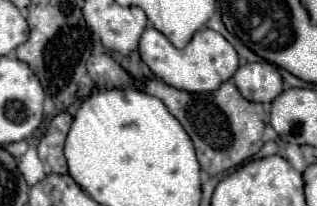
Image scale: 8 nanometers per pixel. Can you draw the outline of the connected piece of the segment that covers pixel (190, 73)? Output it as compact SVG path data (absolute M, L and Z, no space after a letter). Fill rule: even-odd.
M149 25L139 41L139 53L141 59L155 73L155 77L163 79L167 85L175 89L183 89L189 93L215 91L221 83L229 81L239 67L239 57L235 47L221 33L213 29L199 29L187 47L177 49L167 41L163 33L159 33L155 27Z

